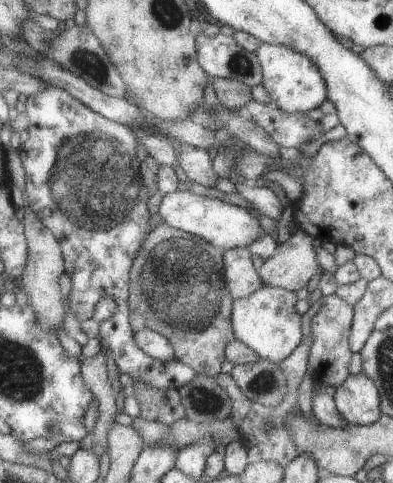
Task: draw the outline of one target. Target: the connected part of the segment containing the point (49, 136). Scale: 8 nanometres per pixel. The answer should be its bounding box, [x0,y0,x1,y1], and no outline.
[19,82,199,390]

